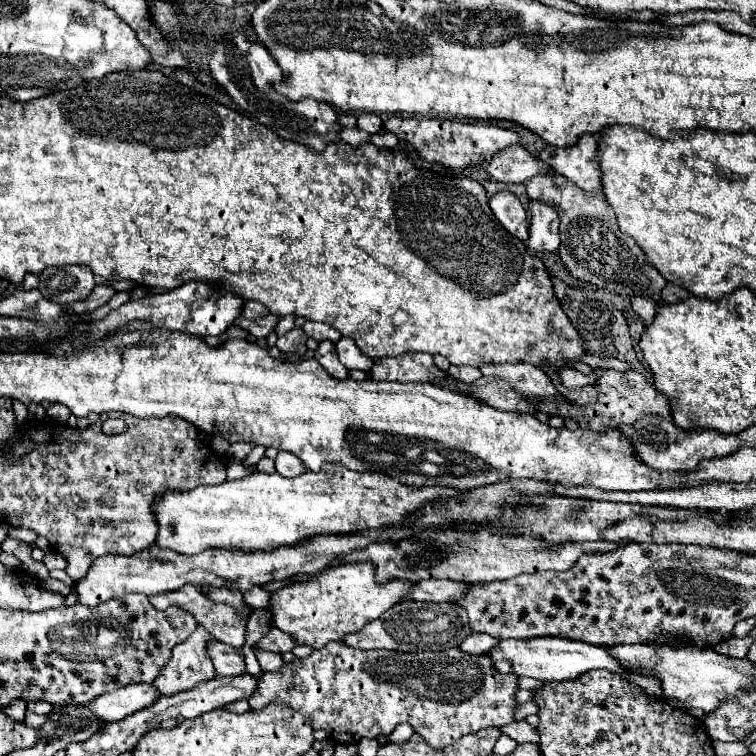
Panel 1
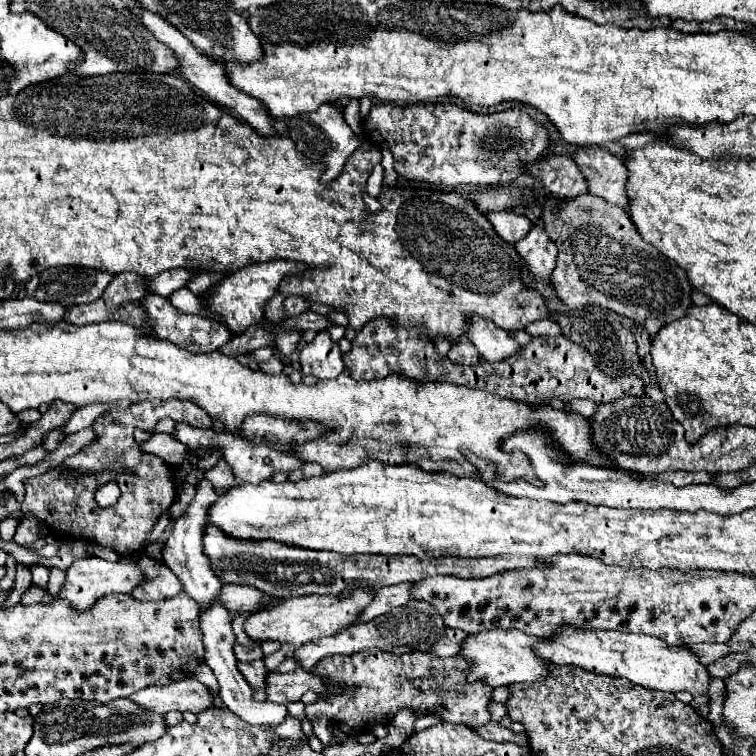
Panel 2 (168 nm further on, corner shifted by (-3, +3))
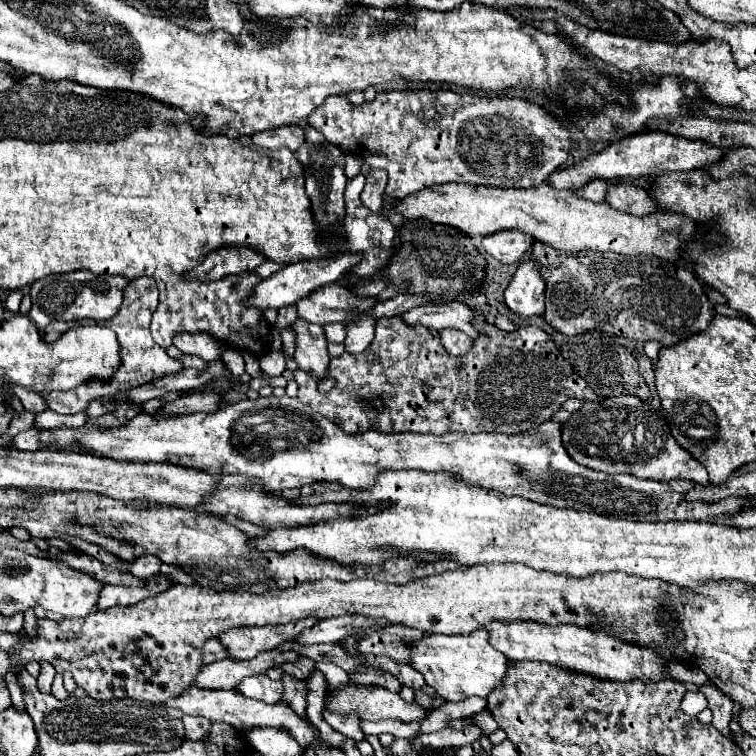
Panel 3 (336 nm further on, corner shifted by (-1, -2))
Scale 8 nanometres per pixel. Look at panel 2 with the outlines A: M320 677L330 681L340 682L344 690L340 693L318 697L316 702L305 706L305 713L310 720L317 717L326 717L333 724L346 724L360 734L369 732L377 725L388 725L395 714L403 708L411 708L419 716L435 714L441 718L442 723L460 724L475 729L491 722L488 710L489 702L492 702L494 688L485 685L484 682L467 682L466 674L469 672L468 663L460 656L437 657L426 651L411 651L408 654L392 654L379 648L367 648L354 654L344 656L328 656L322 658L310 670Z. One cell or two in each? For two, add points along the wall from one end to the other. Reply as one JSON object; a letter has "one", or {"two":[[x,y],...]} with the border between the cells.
{"A":"one"}

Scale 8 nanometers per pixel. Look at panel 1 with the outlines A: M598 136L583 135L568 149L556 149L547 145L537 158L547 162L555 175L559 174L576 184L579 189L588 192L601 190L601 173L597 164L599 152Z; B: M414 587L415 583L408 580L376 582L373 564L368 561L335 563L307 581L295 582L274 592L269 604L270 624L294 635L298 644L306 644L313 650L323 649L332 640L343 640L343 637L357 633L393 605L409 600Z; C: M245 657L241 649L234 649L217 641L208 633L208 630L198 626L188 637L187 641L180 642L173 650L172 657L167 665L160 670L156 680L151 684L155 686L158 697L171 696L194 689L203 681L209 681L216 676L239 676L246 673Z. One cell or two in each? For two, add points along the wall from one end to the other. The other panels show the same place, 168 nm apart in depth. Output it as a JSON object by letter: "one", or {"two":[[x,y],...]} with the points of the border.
{"A":"one","B":"one","C":{"two":[[212,637],[207,643],[206,652],[217,675]]}}

